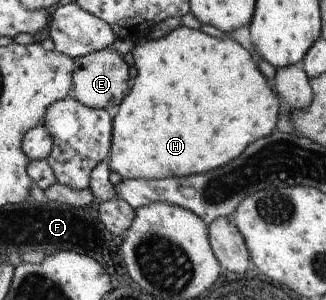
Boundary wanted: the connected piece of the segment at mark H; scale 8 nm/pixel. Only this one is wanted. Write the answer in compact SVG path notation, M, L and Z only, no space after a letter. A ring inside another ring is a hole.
M182 24L169 35L166 35L166 37L155 41L147 40L147 37L143 34L140 40L135 41L135 47L131 52L132 59L134 59L134 67L136 67L138 73L134 77L131 93L124 97L124 102L120 105L120 111L116 115L114 136L112 137L112 152L108 159L110 171L120 174L122 179L160 180L208 173L214 171L214 169L224 167L226 163L234 161L234 159L238 159L242 155L242 151L248 145L251 145L252 142L259 141L276 131L280 99L269 87L268 79L256 67L254 57L238 41L235 41L232 36L218 39L218 37L212 37L202 31L185 27Z

